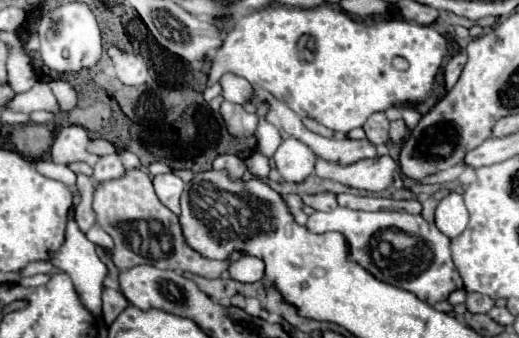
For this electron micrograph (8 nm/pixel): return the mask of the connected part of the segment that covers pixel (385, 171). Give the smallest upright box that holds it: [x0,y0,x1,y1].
[316,156,398,192]

